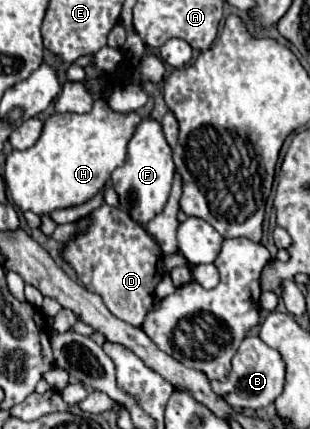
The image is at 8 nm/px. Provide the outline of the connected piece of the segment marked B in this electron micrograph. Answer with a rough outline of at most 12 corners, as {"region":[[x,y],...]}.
{"region":[[249,335],[225,381],[211,387],[235,409],[273,403],[283,359]]}

